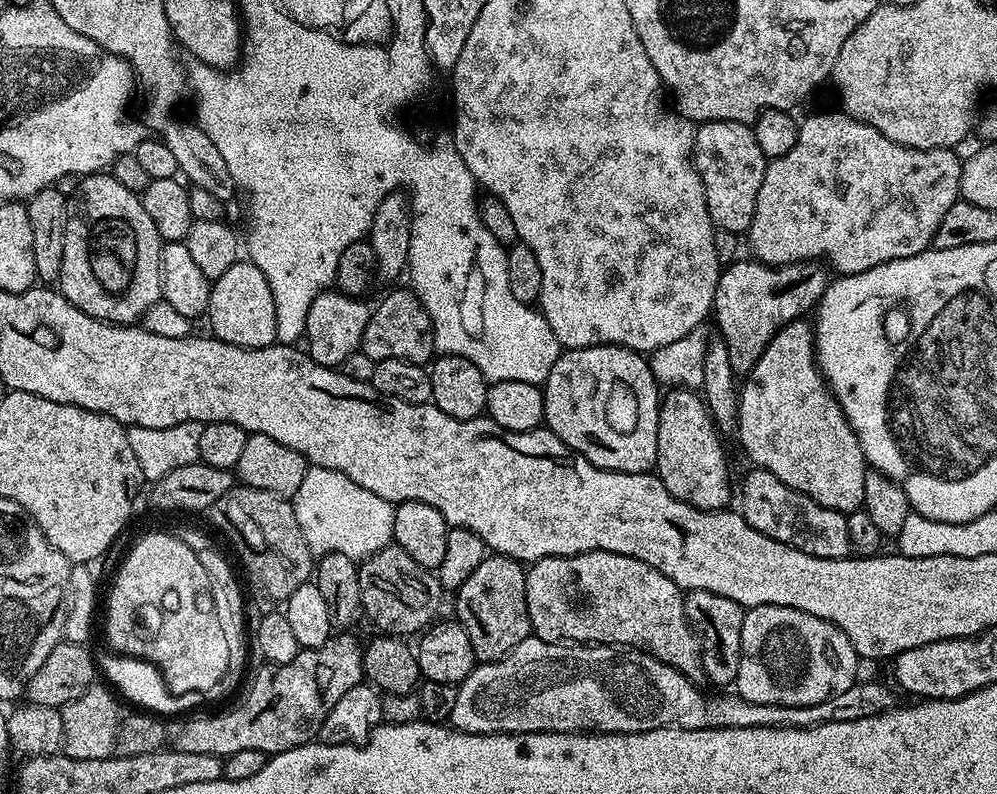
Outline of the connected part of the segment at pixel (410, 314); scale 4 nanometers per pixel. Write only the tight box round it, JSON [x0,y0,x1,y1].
[360,288,436,365]

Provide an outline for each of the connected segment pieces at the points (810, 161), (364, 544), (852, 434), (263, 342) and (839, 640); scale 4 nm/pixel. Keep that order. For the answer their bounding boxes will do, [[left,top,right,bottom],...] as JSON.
[[746,110,964,276],[291,467,396,562],[735,320,870,514],[206,258,277,348],[734,606,858,706]]

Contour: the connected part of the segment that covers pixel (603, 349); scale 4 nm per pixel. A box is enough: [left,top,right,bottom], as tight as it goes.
[542,344,662,472]

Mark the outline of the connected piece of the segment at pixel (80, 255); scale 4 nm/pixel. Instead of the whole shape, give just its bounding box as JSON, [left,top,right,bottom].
[58,170,162,326]

